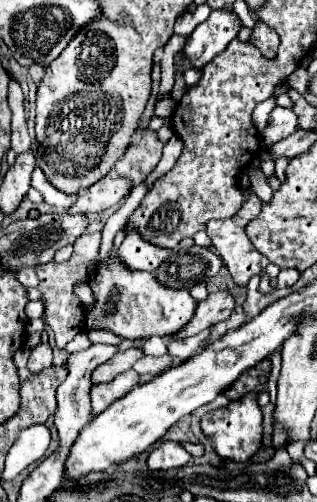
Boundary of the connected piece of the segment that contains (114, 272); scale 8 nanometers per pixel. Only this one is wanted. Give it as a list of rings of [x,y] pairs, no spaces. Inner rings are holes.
[[[110,254],[106,264],[98,262],[98,268],[92,274],[92,280],[88,280],[88,282],[94,292],[94,306],[90,310],[86,310],[86,330],[112,330],[120,338],[168,336],[168,334],[176,334],[180,328],[184,328],[196,310],[196,300],[190,296],[188,290],[164,288],[164,284],[160,284],[156,280],[156,274],[130,270],[116,254]]]

